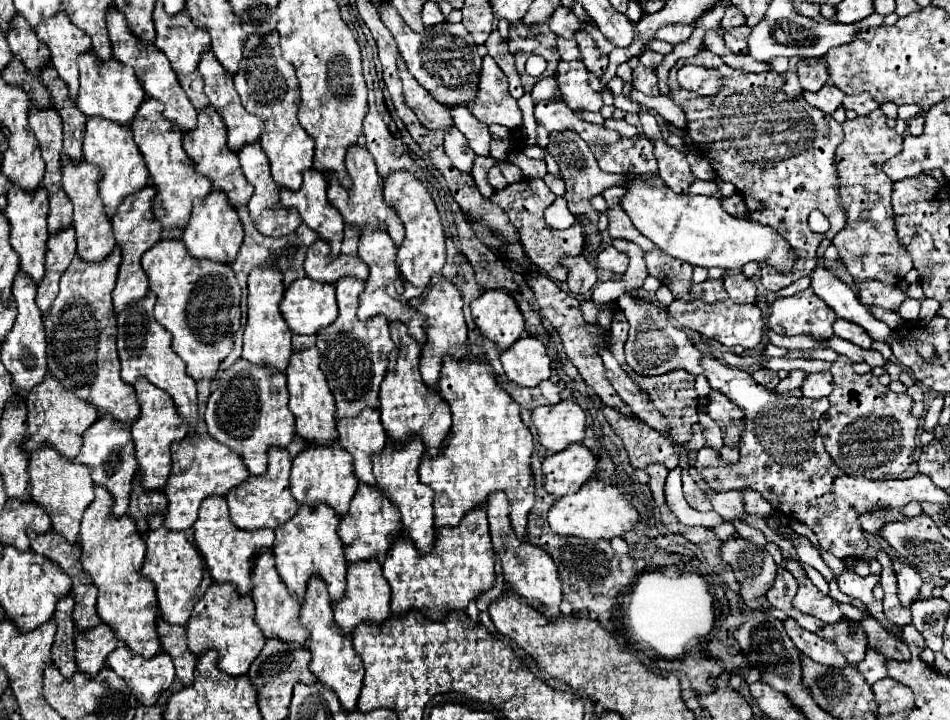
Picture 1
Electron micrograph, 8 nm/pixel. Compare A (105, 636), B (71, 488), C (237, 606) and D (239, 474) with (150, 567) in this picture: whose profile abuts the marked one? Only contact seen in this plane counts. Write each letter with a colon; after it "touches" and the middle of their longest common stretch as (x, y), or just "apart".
A: apart
B: apart
C: touches (195, 602)
D: touches (172, 530)

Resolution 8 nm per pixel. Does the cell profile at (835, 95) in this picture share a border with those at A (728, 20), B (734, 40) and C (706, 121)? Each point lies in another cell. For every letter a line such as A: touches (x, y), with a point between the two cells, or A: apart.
A: apart
B: apart
C: touches (812, 105)

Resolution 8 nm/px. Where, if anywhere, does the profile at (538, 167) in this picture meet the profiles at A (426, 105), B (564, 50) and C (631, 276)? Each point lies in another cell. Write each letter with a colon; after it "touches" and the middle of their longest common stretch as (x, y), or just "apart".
A: apart
B: apart
C: apart

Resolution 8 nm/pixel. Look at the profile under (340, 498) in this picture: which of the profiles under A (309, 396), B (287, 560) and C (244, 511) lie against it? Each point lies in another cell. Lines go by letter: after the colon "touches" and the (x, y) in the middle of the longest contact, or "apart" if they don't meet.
A: touches (321, 445)
B: touches (324, 504)
C: touches (289, 484)

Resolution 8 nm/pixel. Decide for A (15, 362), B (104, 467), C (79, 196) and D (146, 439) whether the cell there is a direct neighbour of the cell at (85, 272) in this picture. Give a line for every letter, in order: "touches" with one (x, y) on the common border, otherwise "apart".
A: touches (46, 344)
B: touches (114, 420)
C: touches (97, 262)
D: touches (139, 405)

